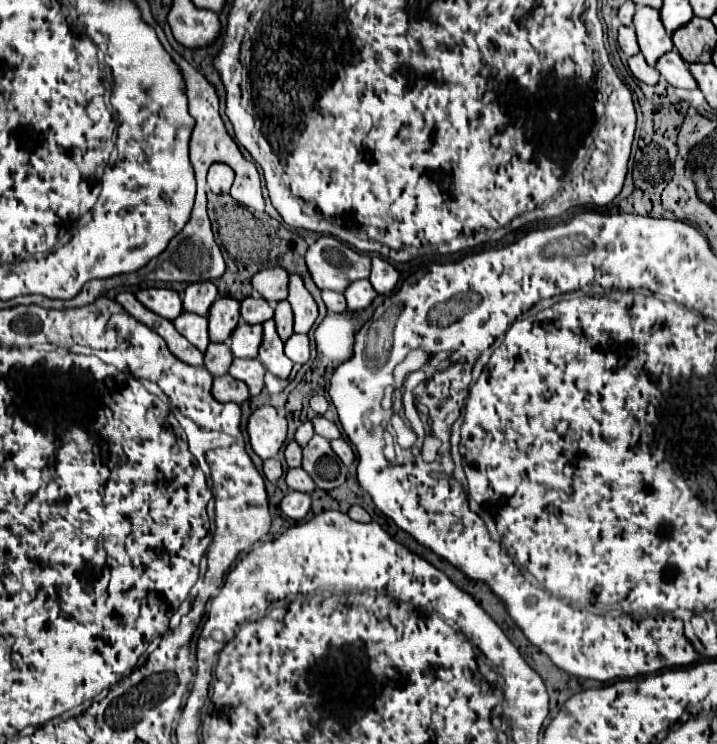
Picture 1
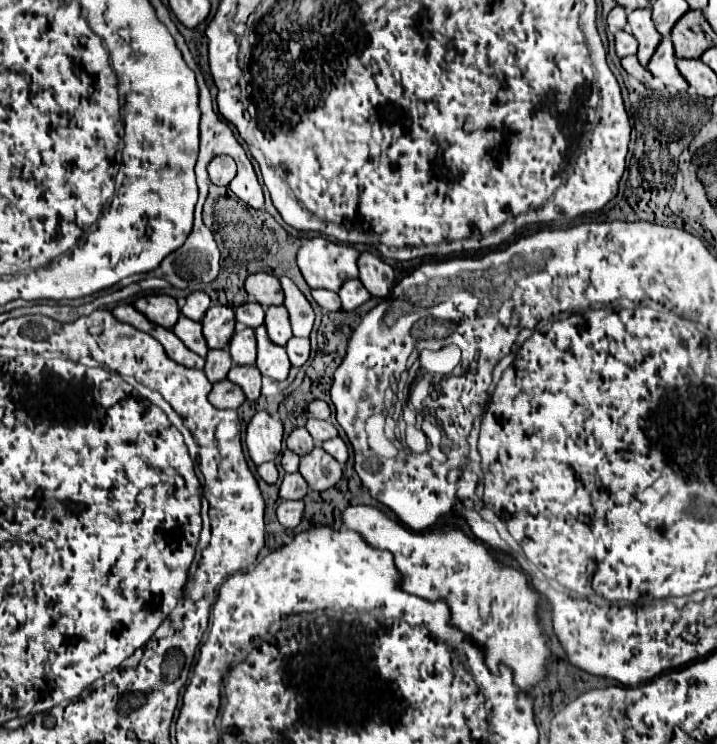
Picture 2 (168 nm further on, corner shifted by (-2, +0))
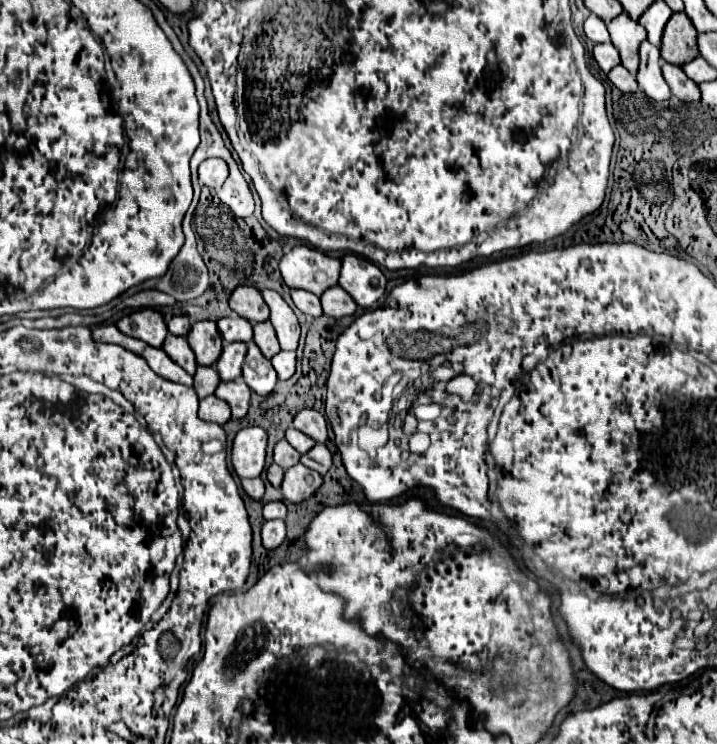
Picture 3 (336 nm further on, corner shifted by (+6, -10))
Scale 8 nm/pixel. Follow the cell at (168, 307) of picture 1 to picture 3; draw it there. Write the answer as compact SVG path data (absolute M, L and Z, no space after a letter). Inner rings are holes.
M143 308L143 310L135 310L127 316L123 316L117 324L115 324L125 336L143 340L145 344L153 346L153 348L161 348L165 336L167 336L167 326L163 322L163 316L153 310L153 308Z

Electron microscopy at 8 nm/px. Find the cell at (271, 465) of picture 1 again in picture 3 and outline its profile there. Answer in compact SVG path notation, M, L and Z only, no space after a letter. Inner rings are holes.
M251 478L251 480L241 480L241 486L245 490L245 494L253 500L261 500L263 492L265 492L265 486L263 486L263 480L261 478Z

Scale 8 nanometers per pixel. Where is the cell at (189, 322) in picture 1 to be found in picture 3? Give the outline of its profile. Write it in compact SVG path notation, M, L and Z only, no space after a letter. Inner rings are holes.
M169 334L161 346L165 350L165 354L175 362L179 364L187 374L195 374L195 368L197 368L197 362L195 362L195 354L191 350L191 346L187 344L185 338L177 338L173 334Z

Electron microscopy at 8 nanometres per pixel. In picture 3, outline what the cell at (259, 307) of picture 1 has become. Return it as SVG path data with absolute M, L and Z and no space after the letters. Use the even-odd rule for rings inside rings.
M239 316L217 320L217 328L225 342L245 342L247 344L253 338L251 322L247 322L245 318L239 318Z

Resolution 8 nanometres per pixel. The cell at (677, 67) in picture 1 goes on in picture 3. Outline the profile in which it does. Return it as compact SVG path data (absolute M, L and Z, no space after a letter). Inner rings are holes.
M647 40L639 46L639 70L637 70L637 84L651 100L669 100L671 92L667 90L667 82L661 76L661 54L659 48L651 46Z

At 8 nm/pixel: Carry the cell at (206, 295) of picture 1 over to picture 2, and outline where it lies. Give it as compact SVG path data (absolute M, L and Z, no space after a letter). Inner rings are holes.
M201 290L191 292L191 294L187 296L185 306L183 306L183 316L199 322L199 320L205 316L205 312L207 312L209 306L211 306L211 298L209 298L205 292L201 292Z

